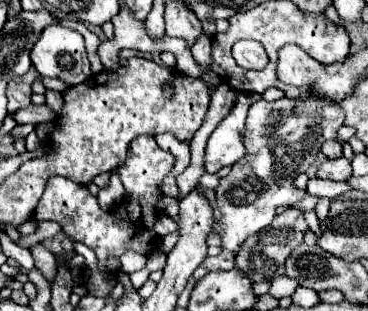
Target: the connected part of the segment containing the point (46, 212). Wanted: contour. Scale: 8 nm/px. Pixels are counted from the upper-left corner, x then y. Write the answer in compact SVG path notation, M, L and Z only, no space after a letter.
M138 135L128 147L126 165L120 169L120 177L126 189L126 201L122 203L126 205L116 207L114 211L104 211L98 205L98 199L90 195L86 185L78 185L66 177L56 175L48 179L44 195L34 211L34 217L38 221L56 221L70 239L88 245L96 253L98 269L102 273L110 273L110 269L106 267L110 257L122 257L126 251L148 255L150 247L156 243L158 233L154 231L154 225L160 215L158 201L164 197L162 181L174 169L174 163L176 157L168 151L162 151L152 135Z

